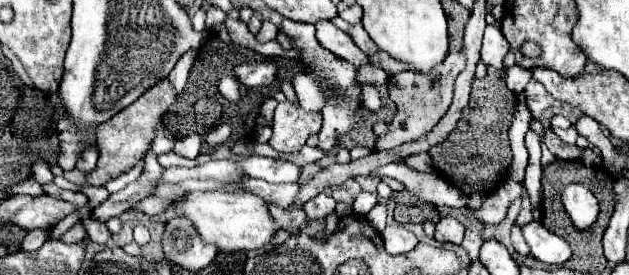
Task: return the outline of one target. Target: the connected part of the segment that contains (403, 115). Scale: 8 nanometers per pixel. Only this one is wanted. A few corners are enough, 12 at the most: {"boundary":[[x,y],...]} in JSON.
{"boundary":[[453,51],[427,75],[389,77],[397,113],[375,149],[429,133],[449,109],[465,67]]}

